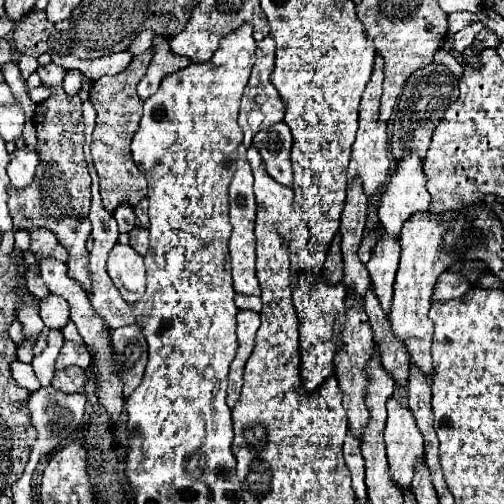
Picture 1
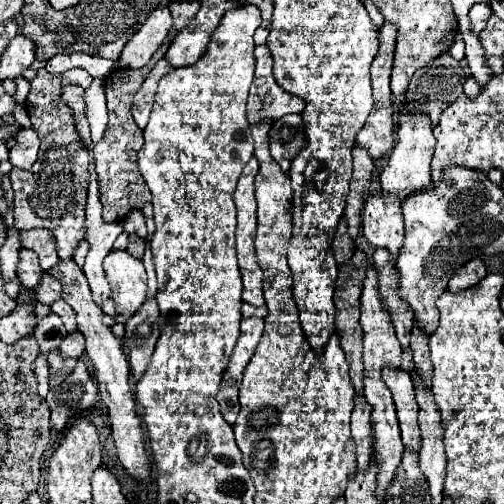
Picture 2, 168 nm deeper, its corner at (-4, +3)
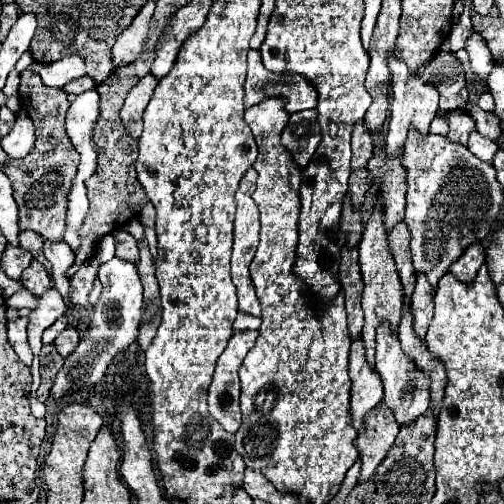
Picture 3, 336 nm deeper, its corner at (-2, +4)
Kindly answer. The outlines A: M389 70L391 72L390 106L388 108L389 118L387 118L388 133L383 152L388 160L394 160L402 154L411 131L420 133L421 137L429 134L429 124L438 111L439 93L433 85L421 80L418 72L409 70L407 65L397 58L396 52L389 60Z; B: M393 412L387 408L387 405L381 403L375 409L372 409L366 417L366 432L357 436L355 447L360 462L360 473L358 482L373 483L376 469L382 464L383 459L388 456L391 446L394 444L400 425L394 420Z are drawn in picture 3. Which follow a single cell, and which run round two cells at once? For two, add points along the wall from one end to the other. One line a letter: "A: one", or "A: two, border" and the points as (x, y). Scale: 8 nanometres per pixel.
A: one
B: one

